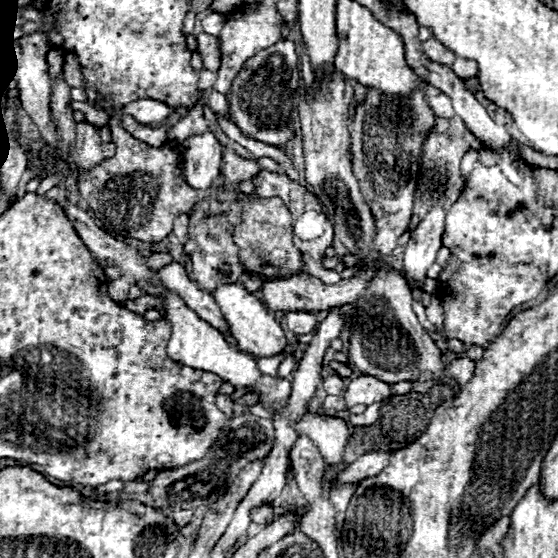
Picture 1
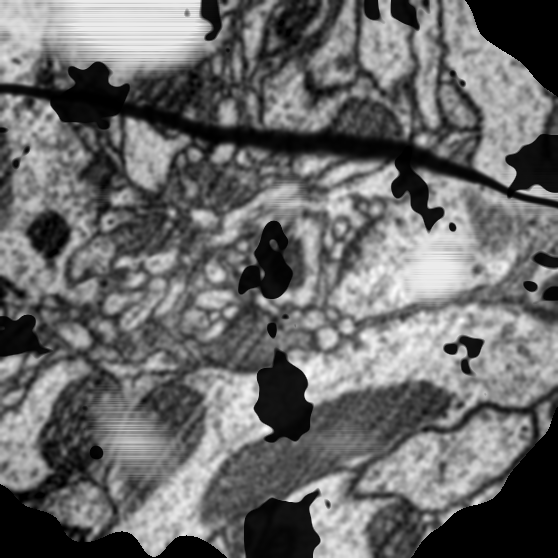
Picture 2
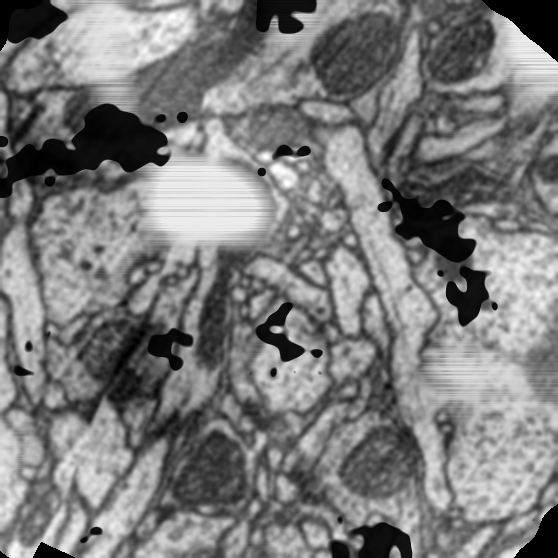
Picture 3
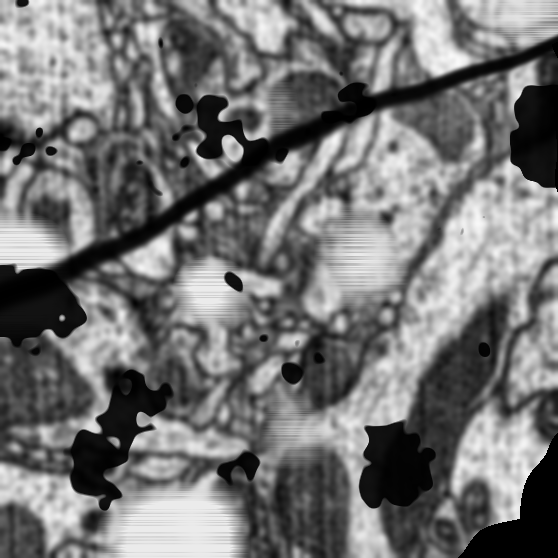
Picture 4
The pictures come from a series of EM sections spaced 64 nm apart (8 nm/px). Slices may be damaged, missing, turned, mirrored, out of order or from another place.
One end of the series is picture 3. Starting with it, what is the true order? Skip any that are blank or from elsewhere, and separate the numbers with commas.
3, 1, 2, 4

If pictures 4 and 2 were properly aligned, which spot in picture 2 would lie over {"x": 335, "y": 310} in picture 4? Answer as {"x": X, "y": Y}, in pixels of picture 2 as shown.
{"x": 292, "y": 295}

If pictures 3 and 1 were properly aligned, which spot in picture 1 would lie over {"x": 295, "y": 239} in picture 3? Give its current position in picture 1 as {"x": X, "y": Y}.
{"x": 328, "y": 339}

